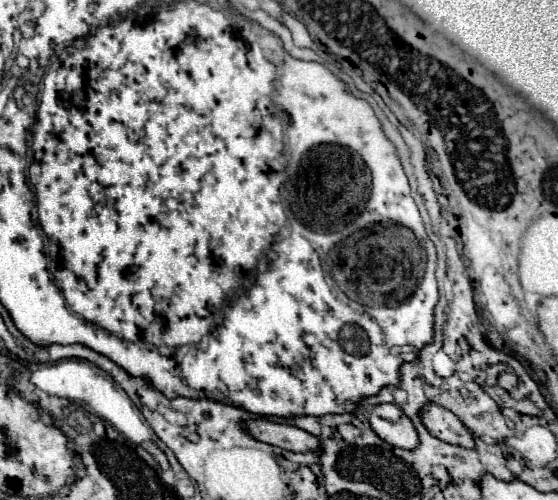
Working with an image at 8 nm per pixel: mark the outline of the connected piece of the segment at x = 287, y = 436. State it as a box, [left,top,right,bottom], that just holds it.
[246,420,320,452]

